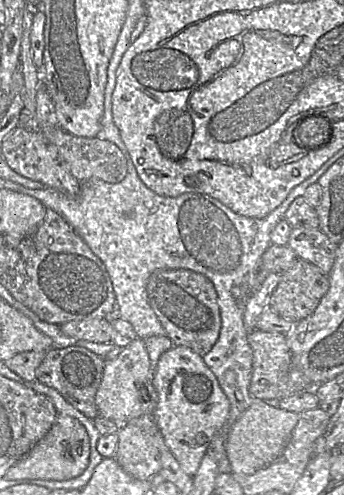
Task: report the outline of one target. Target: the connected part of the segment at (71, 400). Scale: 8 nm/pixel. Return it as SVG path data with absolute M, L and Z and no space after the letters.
M80 346L50 348L36 369L36 379L57 390L73 408L93 420L99 417L95 396L102 379L104 364L103 357Z

